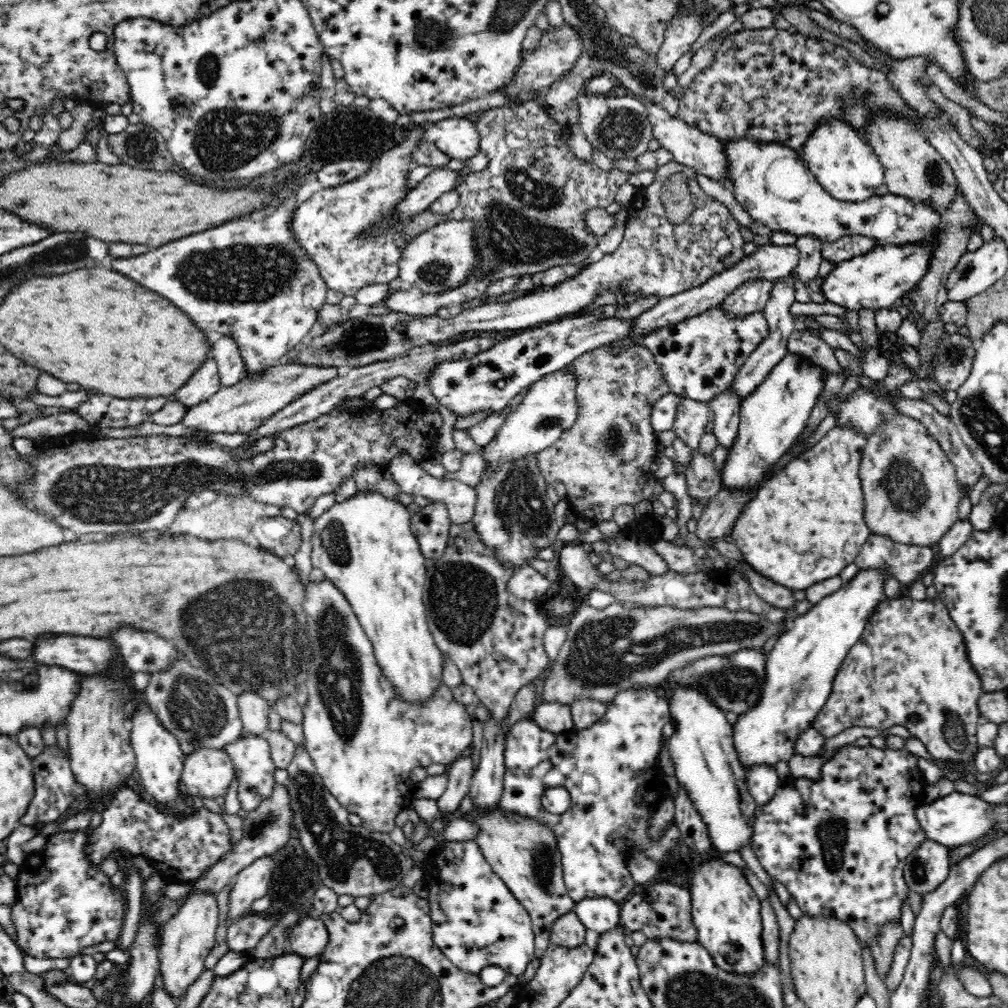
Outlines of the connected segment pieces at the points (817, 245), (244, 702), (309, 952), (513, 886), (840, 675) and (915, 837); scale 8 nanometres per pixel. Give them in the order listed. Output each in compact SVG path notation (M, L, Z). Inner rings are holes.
M800 236L794 244L799 250L799 263L795 269L798 278L805 286L818 277L822 264L823 243L817 236Z
M242 692L237 699L244 732L262 737L269 730L268 714L272 710L267 700L255 692Z
M309 913L298 924L286 932L287 951L295 952L304 958L314 958L324 952L329 934L324 923Z
M499 807L493 808L492 811L473 811L468 819L480 827L475 841L479 844L485 859L500 880L508 886L516 900L528 911L535 931L534 956L541 958L550 946L552 924L560 916L572 912L575 906L564 883L556 833L540 821L500 811Z
M898 596L884 600L875 608L865 632L840 665L833 680L832 692L816 714L812 726L822 736L830 738L852 726L885 730L900 724L908 728L912 737L924 743L935 760L967 765L967 774L972 779L975 754L980 750L977 728L982 716L978 699L982 693L980 677L968 661L964 637L949 615L948 607L938 596L924 600Z
M852 744L844 745L836 752L835 756L827 761L821 769L821 776L815 780L800 778L789 778L784 780L784 784L776 790L772 800L766 804L756 806L755 820L752 829L751 848L758 857L760 865L766 869L766 872L776 878L778 883L784 885L788 893L796 900L803 914L808 916L834 916L838 920L844 921L858 937L862 944L871 945L874 938L880 934L880 928L886 926L888 922L898 922L902 904L908 898L909 887L903 877L903 868L908 855L911 855L918 846L922 846L924 840L927 840L926 833L920 827L920 822L916 819L916 810L920 802L924 800L922 794L922 784L925 784L925 777L920 768L918 760L912 754L906 751L906 756L902 756L900 751L880 750L868 745L865 748Z

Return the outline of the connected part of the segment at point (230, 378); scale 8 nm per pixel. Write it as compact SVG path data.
M220 336L220 340L214 342L212 352L218 367L221 386L229 387L238 384L246 372L239 345L232 339L232 336Z

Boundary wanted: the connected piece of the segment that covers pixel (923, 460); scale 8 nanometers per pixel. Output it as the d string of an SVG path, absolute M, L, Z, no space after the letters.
M896 414L878 426L866 440L862 452L858 475L864 490L864 520L872 534L879 534L900 544L935 548L937 542L959 519L958 506L961 501L960 485L956 467L951 463L943 448L927 428L918 420L907 415Z

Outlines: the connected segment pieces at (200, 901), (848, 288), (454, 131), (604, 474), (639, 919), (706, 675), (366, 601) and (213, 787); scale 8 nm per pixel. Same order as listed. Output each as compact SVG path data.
M210 892L190 894L178 912L163 926L159 949L160 974L166 992L172 995L176 1002L180 1001L188 986L206 969L204 960L216 944L216 928L218 928L218 904L216 896Z
M938 236L929 243L910 243L905 245L877 245L871 253L857 256L838 263L834 270L824 278L822 295L828 302L840 305L844 309L860 311L889 308L904 294L915 290L925 278L934 254Z
M454 116L426 124L423 140L434 143L446 156L454 160L468 162L480 152L479 132L466 116Z
M603 345L572 360L566 369L576 375L578 417L572 428L566 430L552 446L537 453L538 468L548 483L564 484L566 501L578 519L612 520L614 509L620 504L634 505L643 500L642 488L652 477L650 466L659 450L651 424L652 410L662 396L670 393L670 389L654 354L640 345L627 347L616 354Z
M652 881L634 892L620 909L620 924L643 932L648 939L673 938L680 942L697 942L697 930L691 917L691 893L671 883Z
M740 648L738 652L722 656L704 656L697 661L686 664L680 668L680 678L676 686L690 685L704 691L716 707L724 712L730 710L737 715L743 715L755 705L760 698L761 688L765 679L765 662L767 656L762 653L762 648Z
M359 490L349 499L341 503L334 503L328 511L325 511L321 516L314 520L314 530L311 536L312 543L312 564L314 568L320 568L325 574L325 578L332 584L336 585L336 588L344 594L346 600L350 603L352 610L355 612L356 618L362 625L369 642L372 643L374 656L376 662L379 664L380 670L383 675L391 682L391 685L395 688L398 696L401 696L403 700L411 702L411 704L422 704L424 700L428 700L432 696L432 692L440 686L442 681L442 670L444 670L444 653L437 647L432 633L429 631L427 625L427 618L425 612L425 606L423 603L423 584L425 582L425 575L427 574L427 566L424 563L425 559L422 551L420 551L419 542L416 535L411 529L411 514L412 512L406 509L407 506L398 503L394 496L384 496L379 492L360 492Z
M197 749L185 761L181 787L185 796L190 795L196 801L204 798L221 801L235 775L232 760L224 750Z

